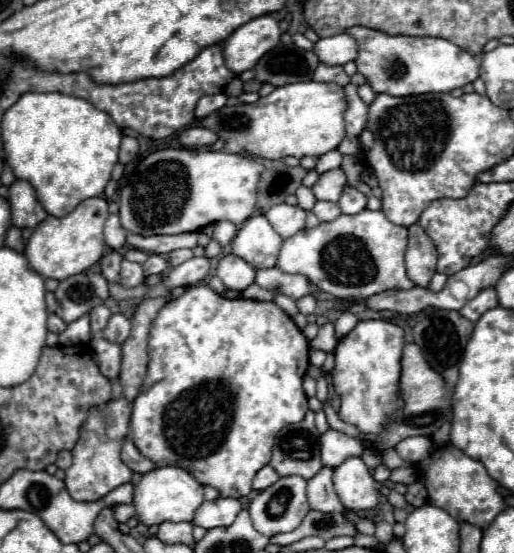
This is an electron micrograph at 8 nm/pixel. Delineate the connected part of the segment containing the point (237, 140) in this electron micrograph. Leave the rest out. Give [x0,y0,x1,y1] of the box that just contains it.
[201,82,347,160]

